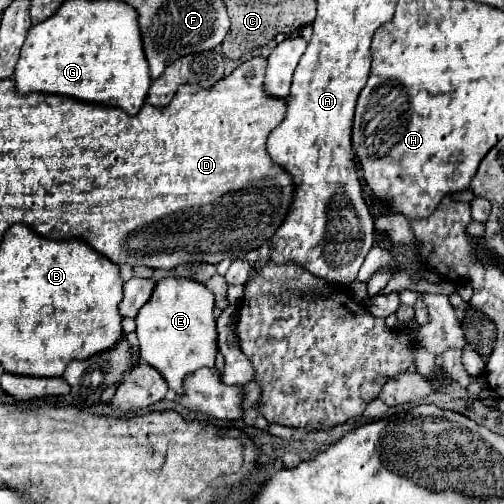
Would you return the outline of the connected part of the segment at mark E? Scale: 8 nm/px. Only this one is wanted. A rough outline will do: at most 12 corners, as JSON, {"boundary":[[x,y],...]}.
{"boundary":[[162,278],[138,310],[140,356],[180,394],[212,368],[214,294]]}

